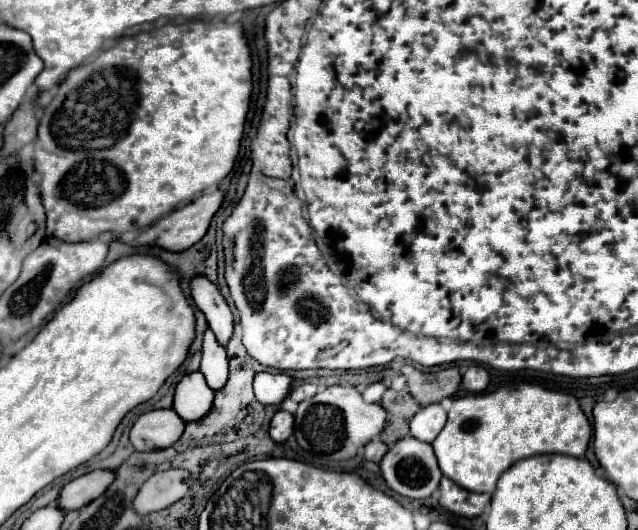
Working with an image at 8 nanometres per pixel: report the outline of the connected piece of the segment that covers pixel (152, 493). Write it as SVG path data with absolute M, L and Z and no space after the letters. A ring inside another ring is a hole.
M171 468L163 472L155 472L139 490L137 498L133 500L133 508L139 514L157 512L169 508L177 500L185 498L189 490L191 472L183 468Z

